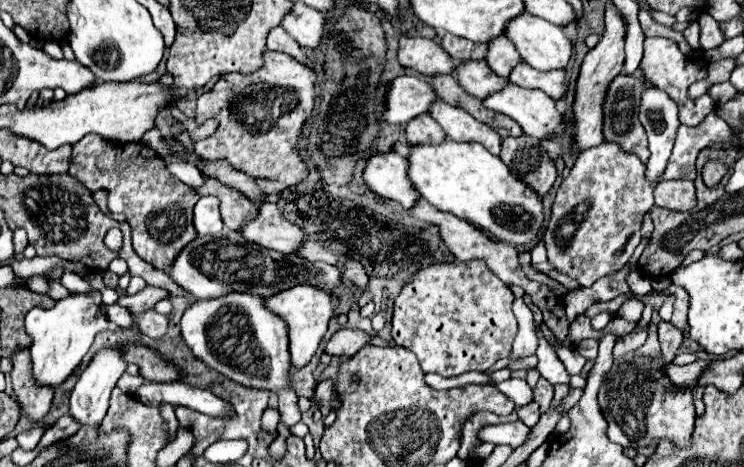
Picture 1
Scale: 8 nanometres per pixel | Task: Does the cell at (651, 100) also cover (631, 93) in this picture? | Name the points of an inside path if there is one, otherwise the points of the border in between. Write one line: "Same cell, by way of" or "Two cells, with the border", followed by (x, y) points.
Two cells, with the border (646, 164), (650, 156), (649, 141), (646, 130), (640, 121), (639, 112), (642, 95), (644, 91), (649, 89), (649, 85)

